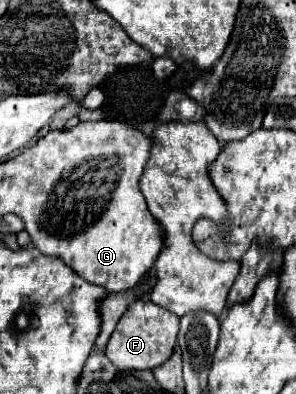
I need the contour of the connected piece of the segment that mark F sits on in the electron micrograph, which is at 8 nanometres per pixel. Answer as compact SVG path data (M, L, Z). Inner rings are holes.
M136 299L128 309L126 315L120 319L120 325L114 329L108 347L106 357L118 367L118 369L152 369L162 365L176 345L178 337L178 317L152 301Z

